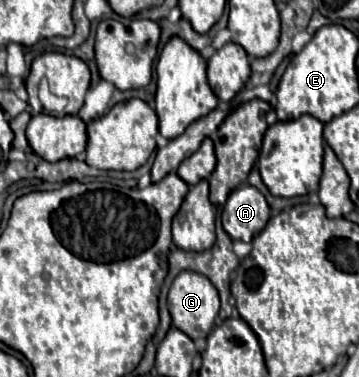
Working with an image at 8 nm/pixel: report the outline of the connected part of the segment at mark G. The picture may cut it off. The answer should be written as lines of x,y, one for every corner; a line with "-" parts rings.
181,272
169,290
169,312
173,324
191,340
205,338
213,328
213,314
219,314
215,286
197,272

